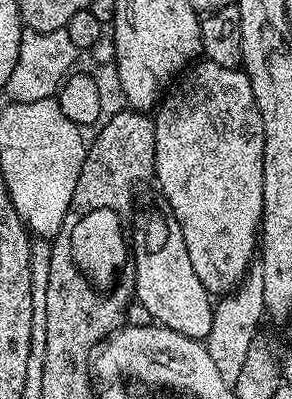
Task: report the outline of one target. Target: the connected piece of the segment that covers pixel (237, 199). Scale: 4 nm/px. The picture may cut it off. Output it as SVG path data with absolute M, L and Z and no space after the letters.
M203 59L198 63L192 64L178 78L177 84L160 100L154 110L153 120L155 122L155 170L153 177L155 181L159 180L159 189L163 192L163 197L167 200L168 207L171 208L172 214L170 213L170 216L173 221L173 216L175 216L174 224L179 228L181 235L185 239L185 248L189 250L189 259L193 263L193 271L197 271L197 279L201 279L201 283L207 288L208 293L212 295L229 293L247 276L252 268L253 258L257 253L257 242L261 237L261 222L263 220L261 183L263 182L265 135L263 134L261 115L257 111L257 103L253 99L253 87L242 68L230 69L229 67L221 67L217 63Z

